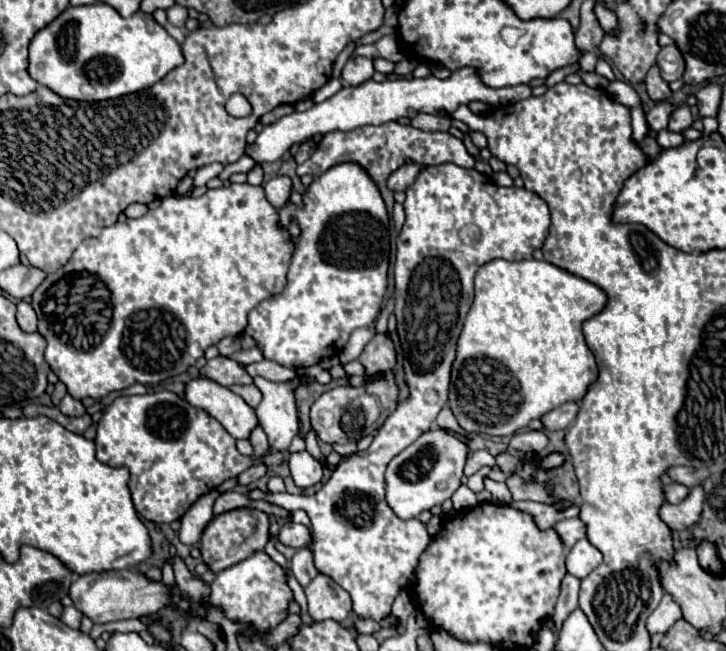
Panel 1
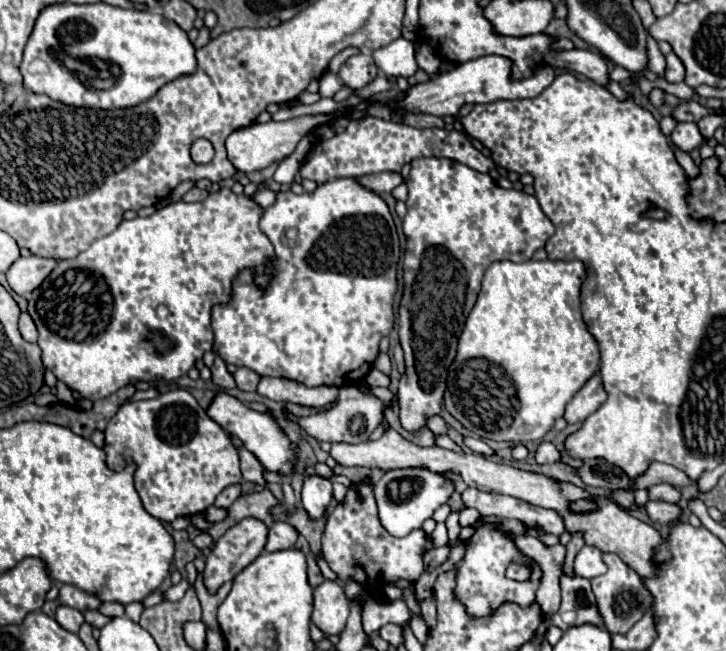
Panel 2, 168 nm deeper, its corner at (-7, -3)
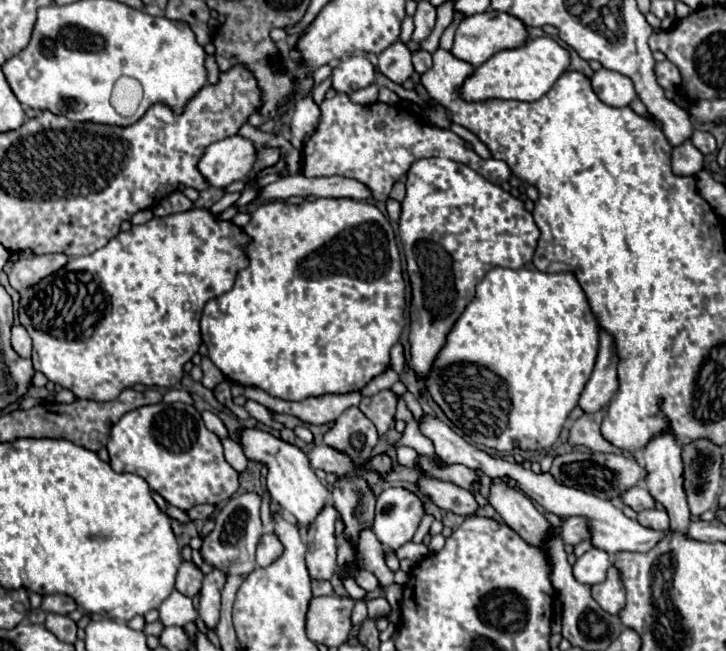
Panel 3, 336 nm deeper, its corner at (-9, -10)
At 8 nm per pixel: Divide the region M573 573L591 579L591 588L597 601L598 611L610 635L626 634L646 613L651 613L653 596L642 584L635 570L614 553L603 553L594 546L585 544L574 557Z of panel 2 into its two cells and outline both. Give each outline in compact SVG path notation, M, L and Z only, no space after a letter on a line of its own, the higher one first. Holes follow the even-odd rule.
M585 544L574 557L573 573L578 573L583 578L594 579L606 571L603 552L599 548Z
M603 553L603 561L607 567L606 573L591 579L591 588L597 601L598 611L610 635L626 634L644 614L651 613L653 596L642 584L640 575L623 562L620 556L614 553Z

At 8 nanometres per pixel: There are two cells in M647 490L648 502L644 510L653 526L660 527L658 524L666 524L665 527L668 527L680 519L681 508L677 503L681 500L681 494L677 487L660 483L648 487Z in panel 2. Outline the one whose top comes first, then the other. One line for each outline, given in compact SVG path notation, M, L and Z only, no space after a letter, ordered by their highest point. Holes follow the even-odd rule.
M668 483L655 484L647 488L648 501L661 501L668 503L678 503L681 500L681 494L677 487Z
M648 501L644 506L644 510L653 526L656 527L660 527L658 524L666 524L665 527L668 527L681 517L681 508L677 503Z

